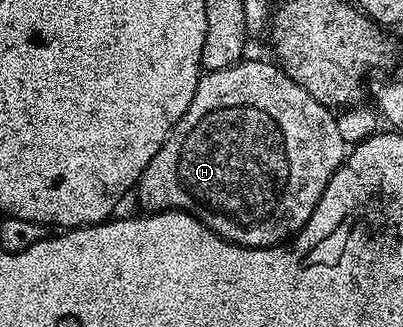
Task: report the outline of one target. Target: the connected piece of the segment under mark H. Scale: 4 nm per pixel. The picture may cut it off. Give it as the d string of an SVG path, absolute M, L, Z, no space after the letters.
M245 58L243 61L236 63L233 67L227 67L221 71L210 71L201 74L196 92L194 93L194 101L190 101L190 105L186 109L186 113L174 125L174 129L168 132L168 139L158 149L158 153L154 153L154 157L150 161L150 165L146 165L146 169L140 175L140 182L138 184L138 192L140 191L141 208L151 209L152 211L186 211L188 214L193 215L198 222L208 227L216 235L221 235L224 239L229 239L231 243L236 243L240 247L274 247L283 244L293 233L301 231L306 225L306 221L310 221L310 217L314 213L314 209L318 205L318 201L322 197L322 193L326 189L326 185L330 181L330 177L334 177L334 173L338 168L343 167L346 158L346 144L342 133L338 133L338 125L336 124L333 112L327 107L323 107L318 101L314 101L314 97L310 97L310 93L306 93L306 89L302 89L291 79L285 71L280 70L275 62L263 63L260 59Z

